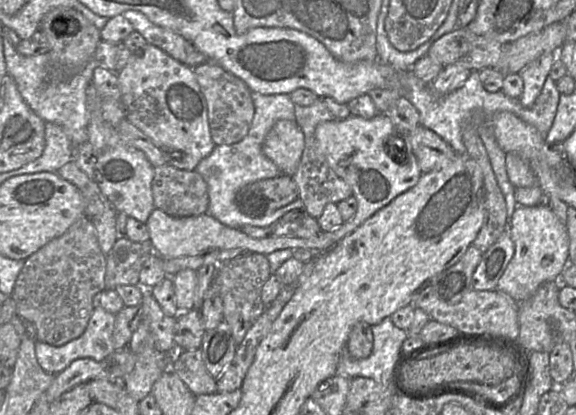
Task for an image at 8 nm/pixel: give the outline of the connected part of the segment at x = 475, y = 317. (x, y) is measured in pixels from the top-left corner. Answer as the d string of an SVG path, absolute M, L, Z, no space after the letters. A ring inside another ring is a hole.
M426 287L410 305L425 311L431 320L450 325L458 331L486 335L507 345L514 345L518 339L520 327L517 301L500 290L478 291L470 288L457 303L449 304L438 296L435 288Z

